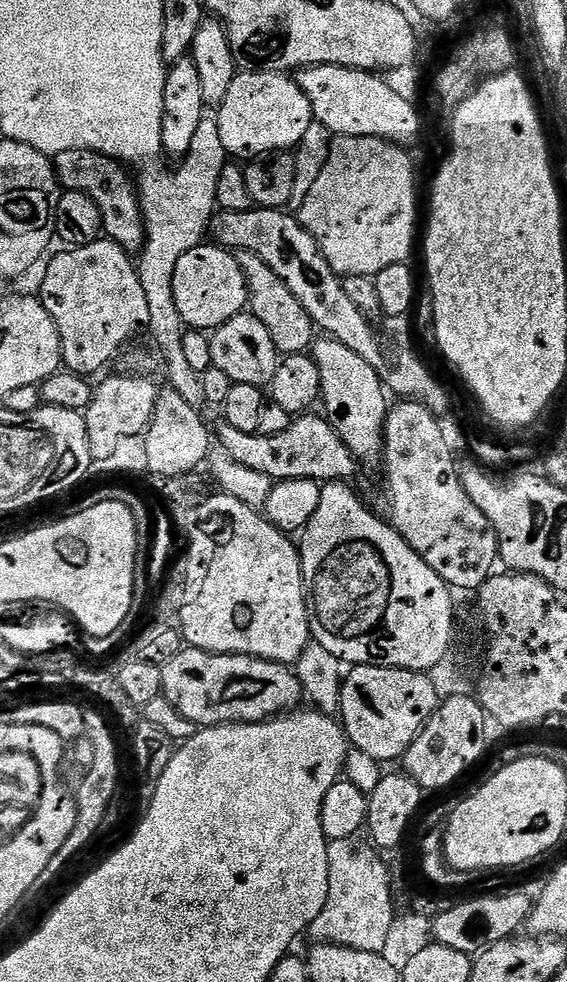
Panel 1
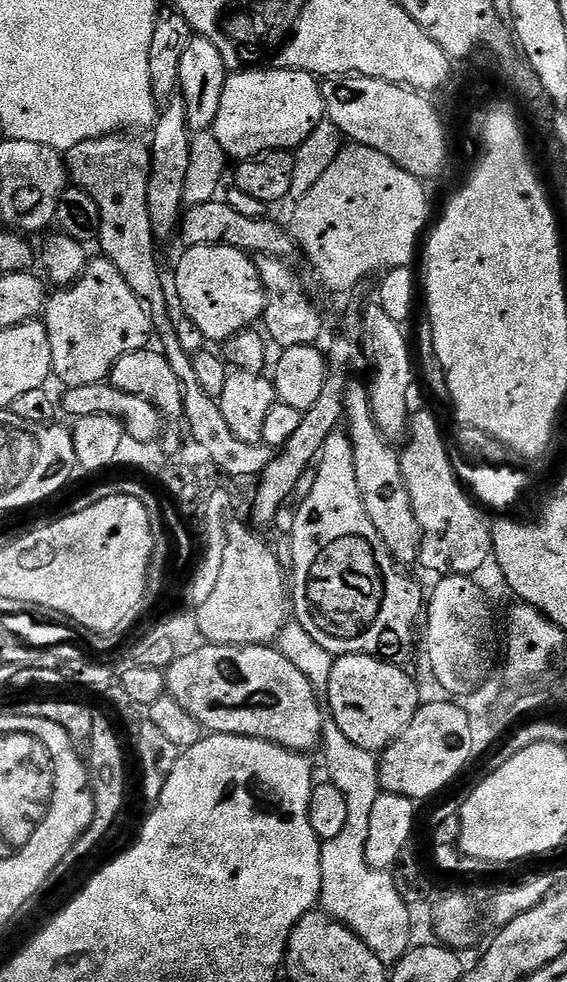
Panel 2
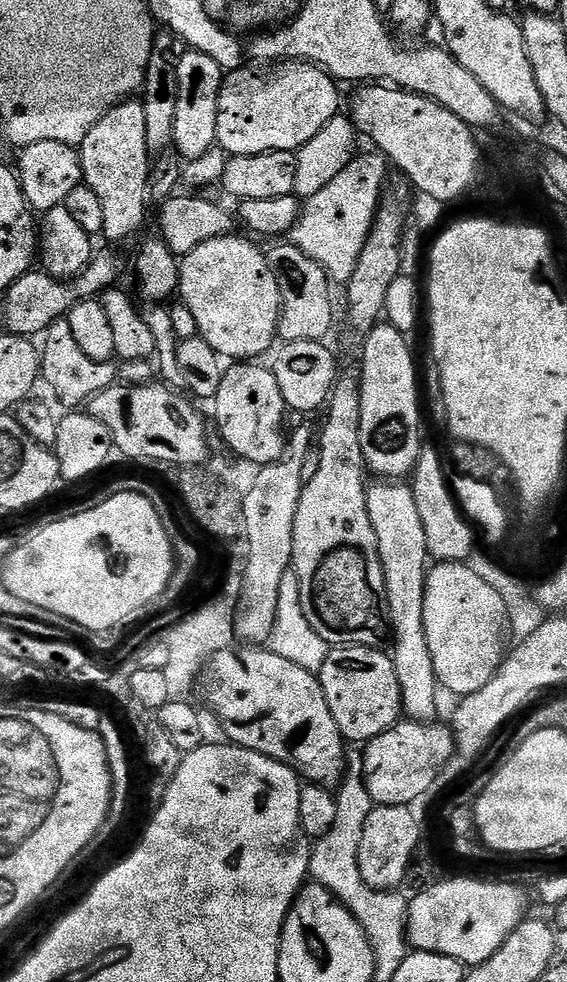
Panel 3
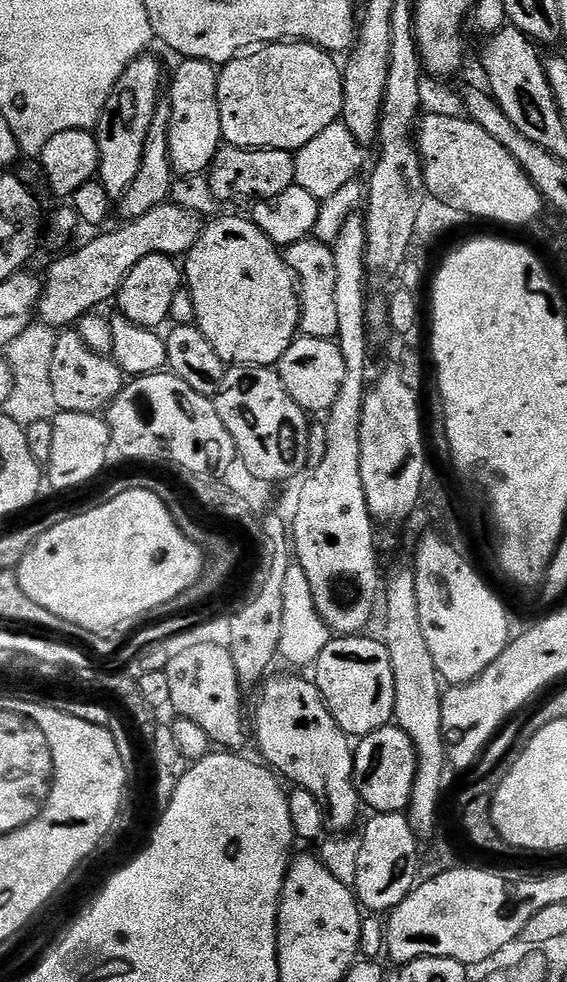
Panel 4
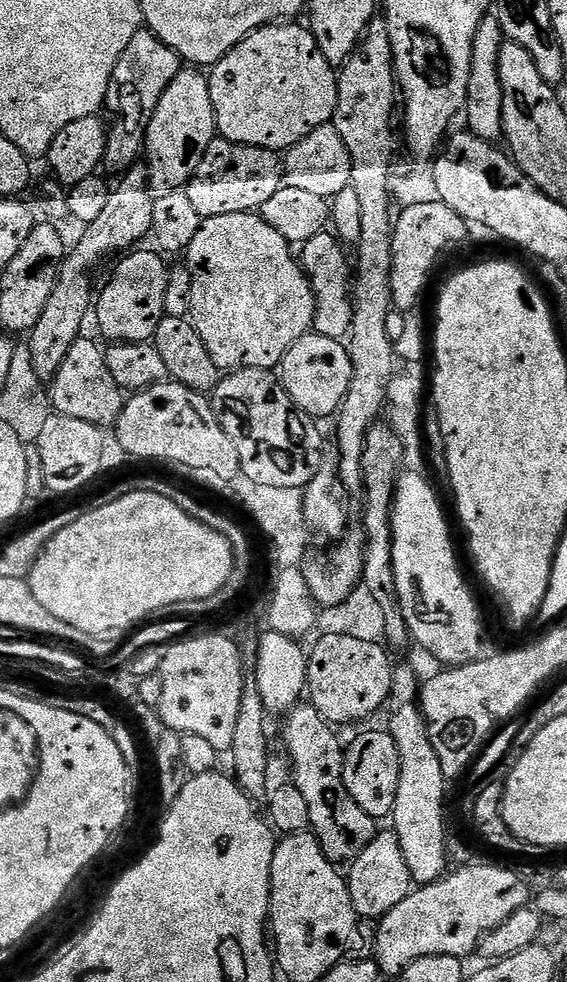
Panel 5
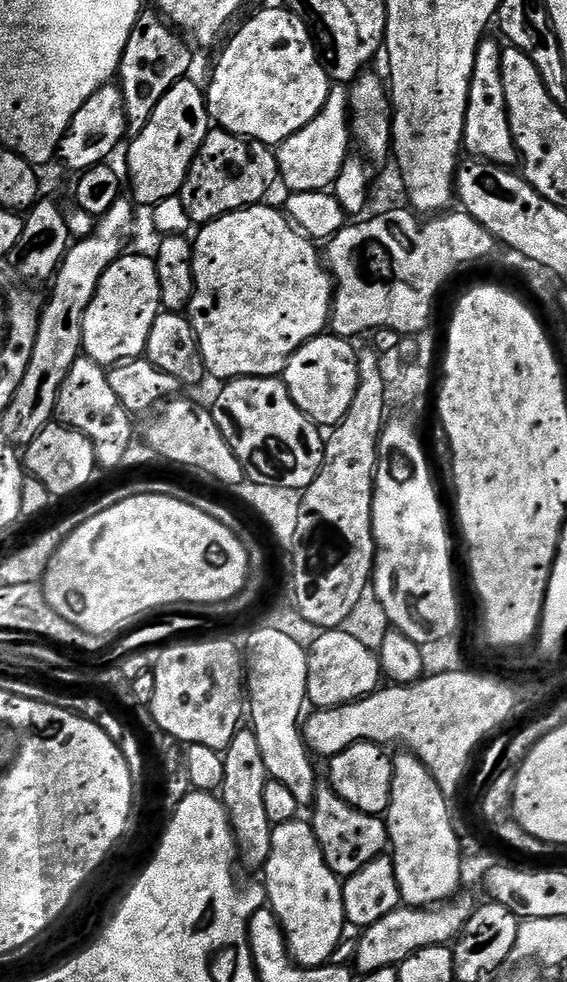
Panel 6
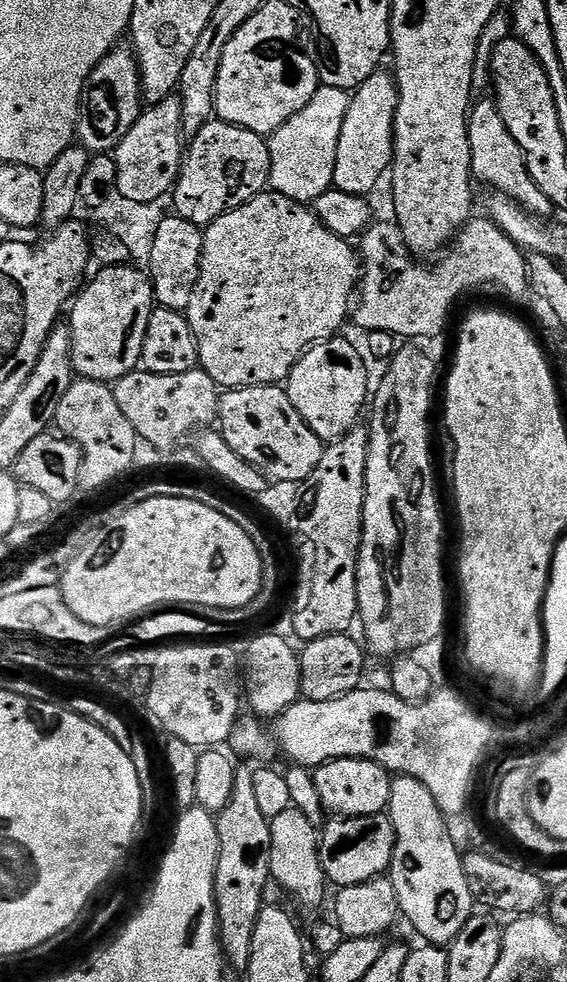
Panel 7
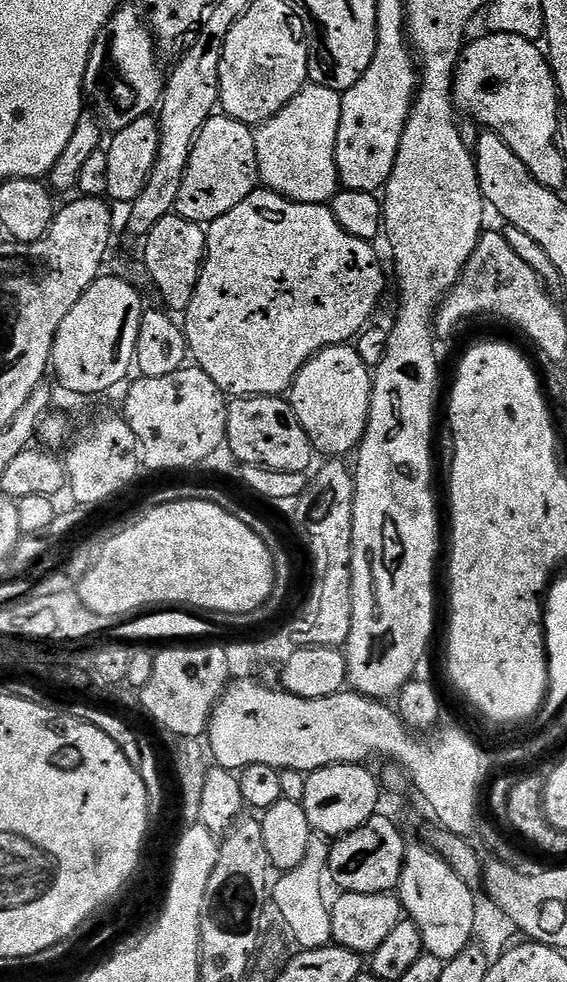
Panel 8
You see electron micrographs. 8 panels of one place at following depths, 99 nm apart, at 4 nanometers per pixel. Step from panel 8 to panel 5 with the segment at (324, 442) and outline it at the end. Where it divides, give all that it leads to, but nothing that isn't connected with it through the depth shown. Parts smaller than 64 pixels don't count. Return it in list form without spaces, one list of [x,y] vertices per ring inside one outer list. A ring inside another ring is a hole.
[[[309,334],[302,337],[282,358],[278,375],[297,409],[313,418],[335,417],[350,390],[352,363],[347,347],[334,338]]]

